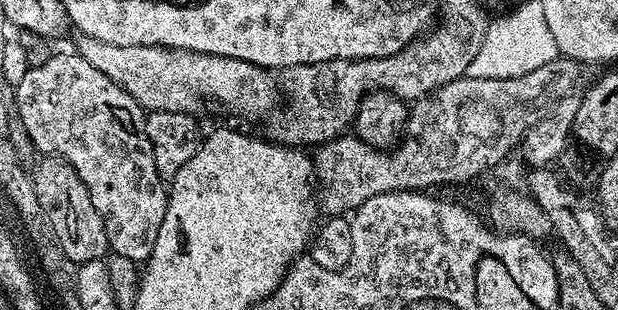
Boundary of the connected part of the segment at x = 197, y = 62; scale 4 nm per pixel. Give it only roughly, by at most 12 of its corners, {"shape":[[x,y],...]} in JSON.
{"shape":[[171,47],[76,50],[146,112],[200,116],[209,95],[261,119],[274,72]]}

